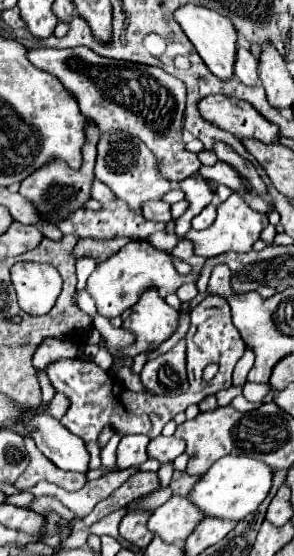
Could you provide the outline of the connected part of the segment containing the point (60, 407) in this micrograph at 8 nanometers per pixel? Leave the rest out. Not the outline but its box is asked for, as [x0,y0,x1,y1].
[46,395,70,419]

